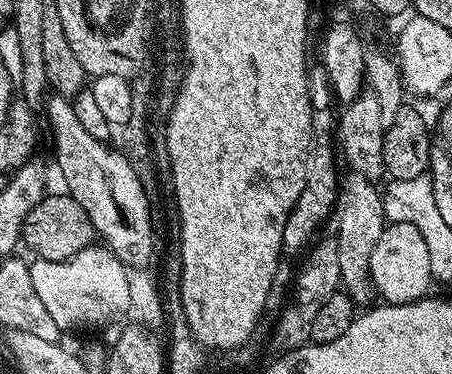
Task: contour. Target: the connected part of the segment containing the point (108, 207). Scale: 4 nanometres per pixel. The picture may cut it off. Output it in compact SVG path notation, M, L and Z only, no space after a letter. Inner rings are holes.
M53 94L44 104L49 132L53 135L57 168L65 179L64 191L75 198L83 210L87 210L94 233L105 239L102 240L104 247L111 249L130 269L143 267L153 252L155 256L155 233L147 194L143 194L143 186L139 186L139 178L135 170L131 170L131 162L127 162L124 152L116 147L108 148L108 143L91 138L91 134L83 130L79 118L75 118L70 97Z

